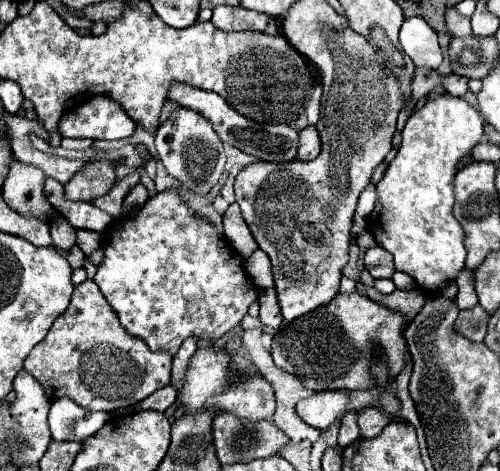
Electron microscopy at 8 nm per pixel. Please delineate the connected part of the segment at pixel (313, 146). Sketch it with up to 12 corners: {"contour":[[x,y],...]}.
{"contour":[[315,126],[299,132],[297,160],[315,160],[321,138]]}

